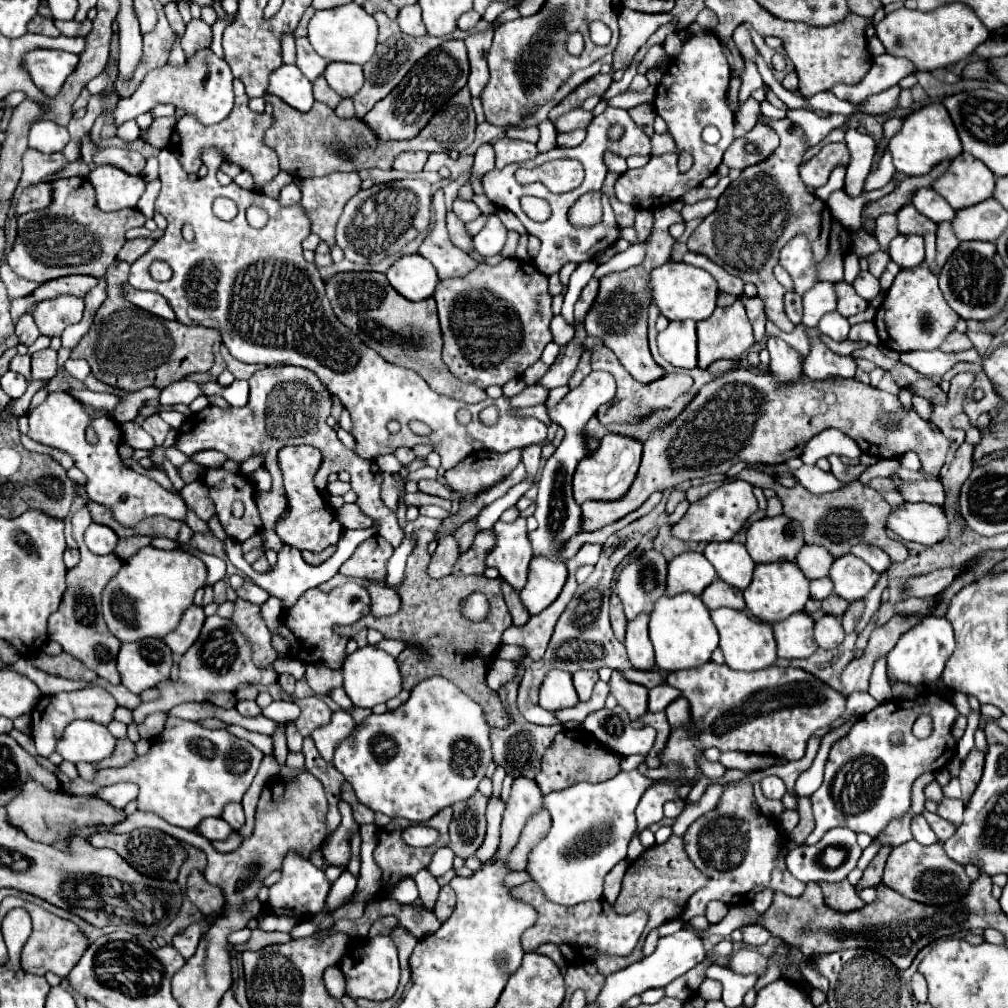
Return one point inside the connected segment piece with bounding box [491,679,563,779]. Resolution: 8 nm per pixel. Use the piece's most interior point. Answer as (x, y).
(518, 749)

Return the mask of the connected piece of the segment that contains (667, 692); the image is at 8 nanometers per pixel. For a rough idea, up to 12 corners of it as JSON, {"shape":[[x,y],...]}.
{"shape":[[671,685],[649,689],[649,713],[663,711],[681,693]]}

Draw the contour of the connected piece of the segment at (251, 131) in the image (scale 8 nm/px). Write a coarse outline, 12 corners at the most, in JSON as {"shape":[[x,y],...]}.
{"shape":[[241,81],[233,111],[213,127],[185,115],[169,151],[187,173],[215,147],[261,191],[281,169],[265,145],[273,117],[253,113]]}

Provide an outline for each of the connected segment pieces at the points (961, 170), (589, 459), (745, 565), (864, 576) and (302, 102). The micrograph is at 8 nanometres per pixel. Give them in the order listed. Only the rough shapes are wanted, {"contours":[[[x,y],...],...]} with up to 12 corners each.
{"contours":[[[961,153],[933,183],[955,211],[989,199],[997,177]],[[605,435],[581,459],[575,501],[625,497],[643,445]],[[737,541],[709,543],[703,555],[719,579],[741,591],[755,563]],[[849,553],[835,559],[835,593],[867,597],[879,573]],[[281,65],[267,91],[299,111],[315,103],[313,83],[297,65]]]}

